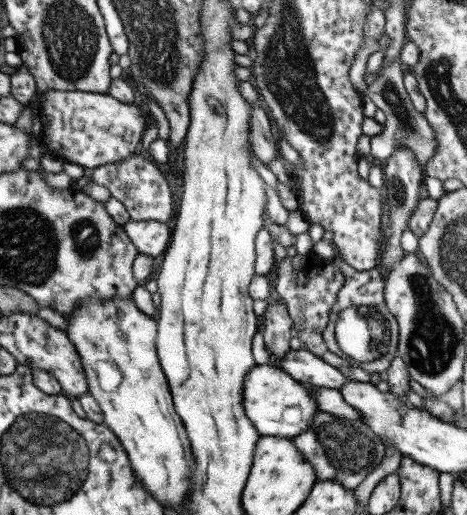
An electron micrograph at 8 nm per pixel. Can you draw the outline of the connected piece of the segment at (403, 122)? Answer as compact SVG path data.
M396 57L391 65L383 70L381 76L365 89L364 97L370 99L385 117L383 130L369 139L368 159L387 160L397 147L407 147L413 153L419 167L424 168L435 153L435 145L437 145L435 137L437 136L433 134L431 126L427 124L423 115L413 108L402 83L402 67L403 65Z

